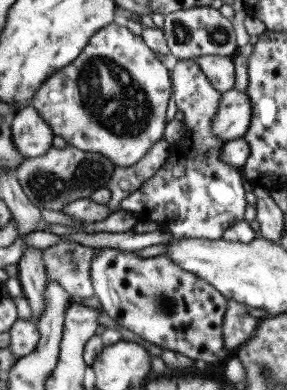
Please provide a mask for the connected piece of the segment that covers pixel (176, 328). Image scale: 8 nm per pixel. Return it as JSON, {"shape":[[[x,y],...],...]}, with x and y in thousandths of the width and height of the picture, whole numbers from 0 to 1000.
{"shape":[[[362,633],[317,662],[310,713],[328,759],[352,779],[352,797],[408,833],[498,872],[638,908],[697,938],[718,928],[787,926],[815,908],[819,897],[798,900],[777,890],[774,821],[791,767],[679,703],[631,692],[589,662],[568,654],[491,662],[463,646]]]}

